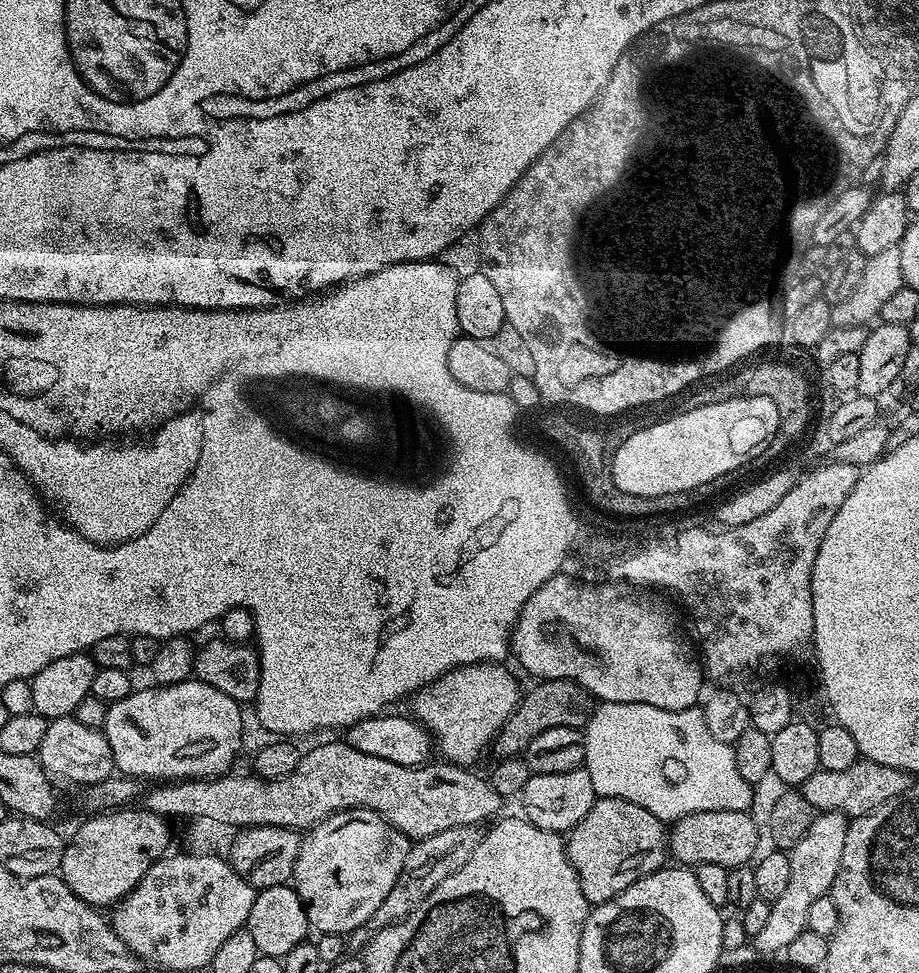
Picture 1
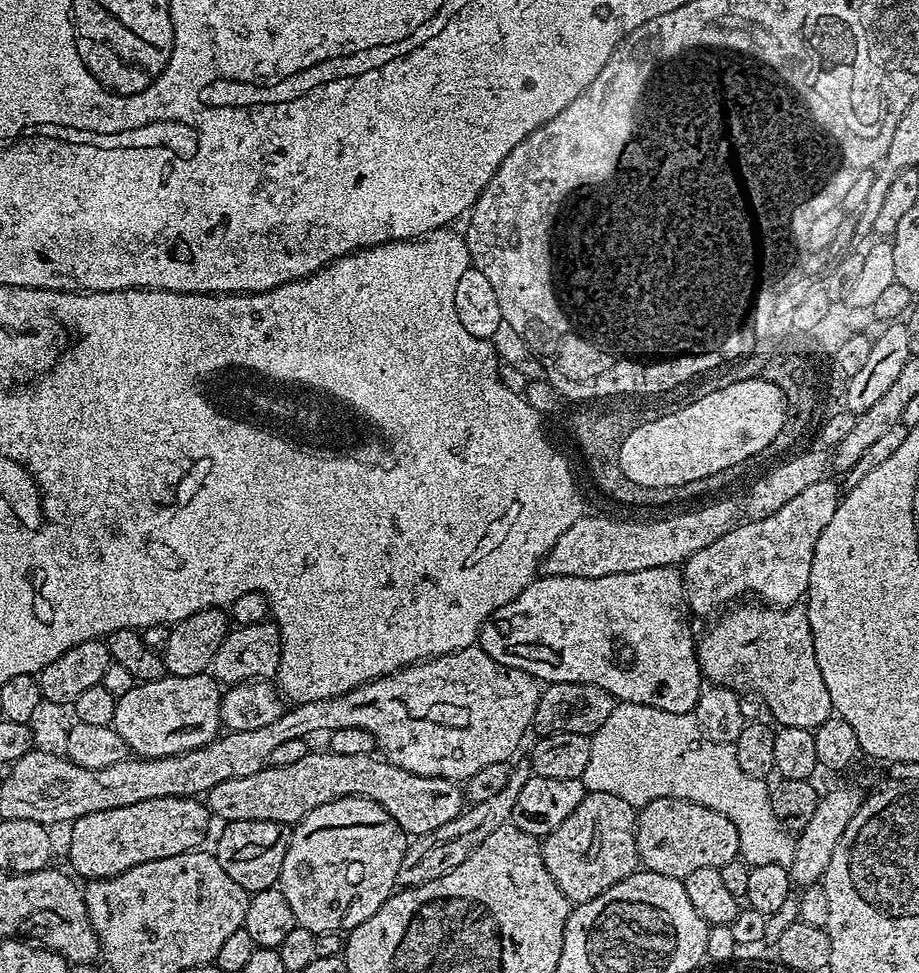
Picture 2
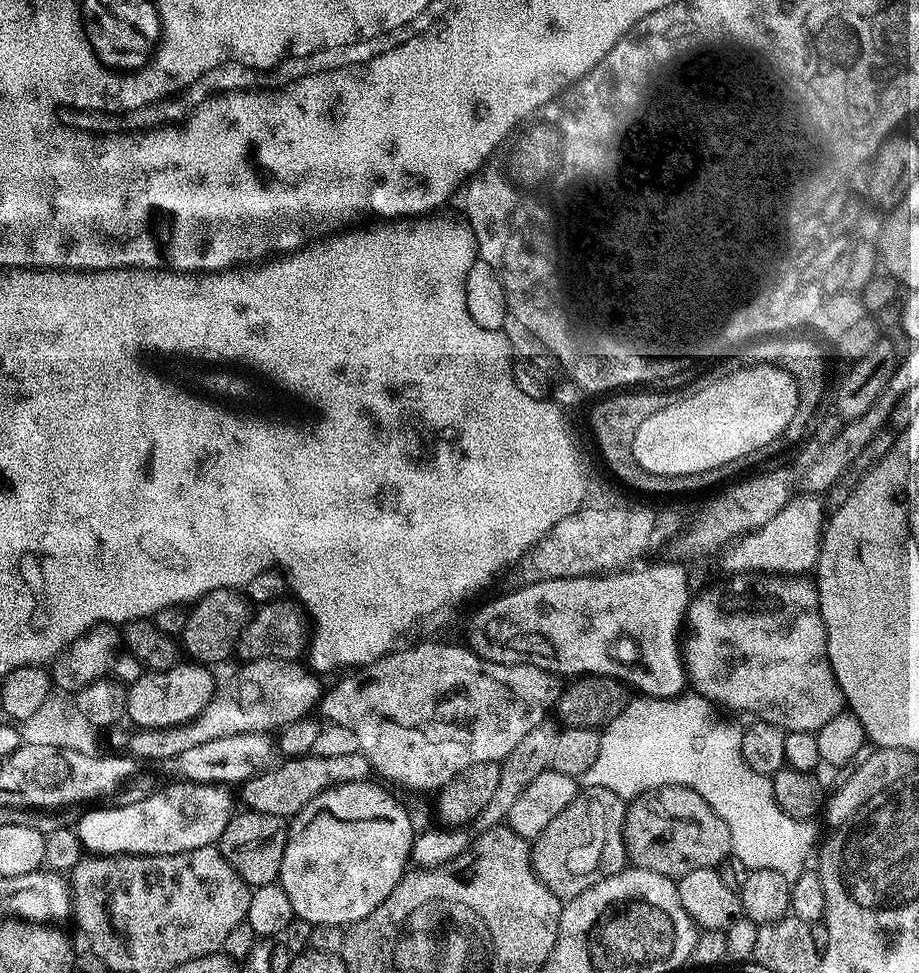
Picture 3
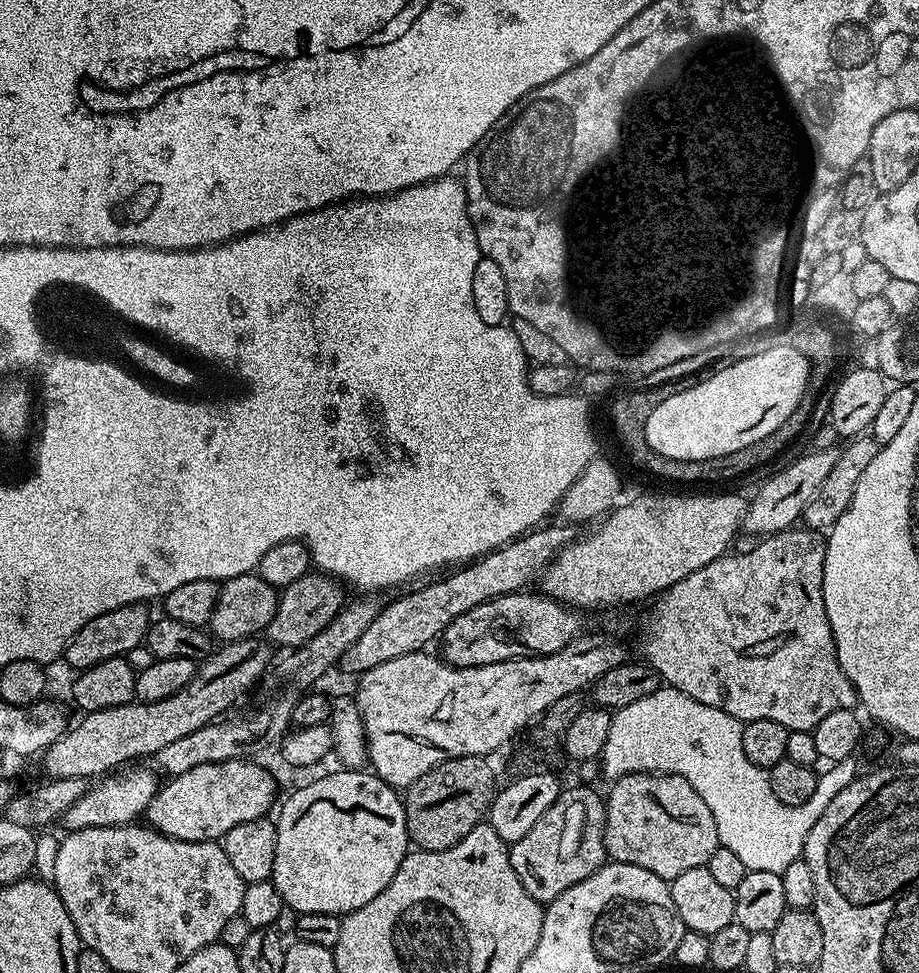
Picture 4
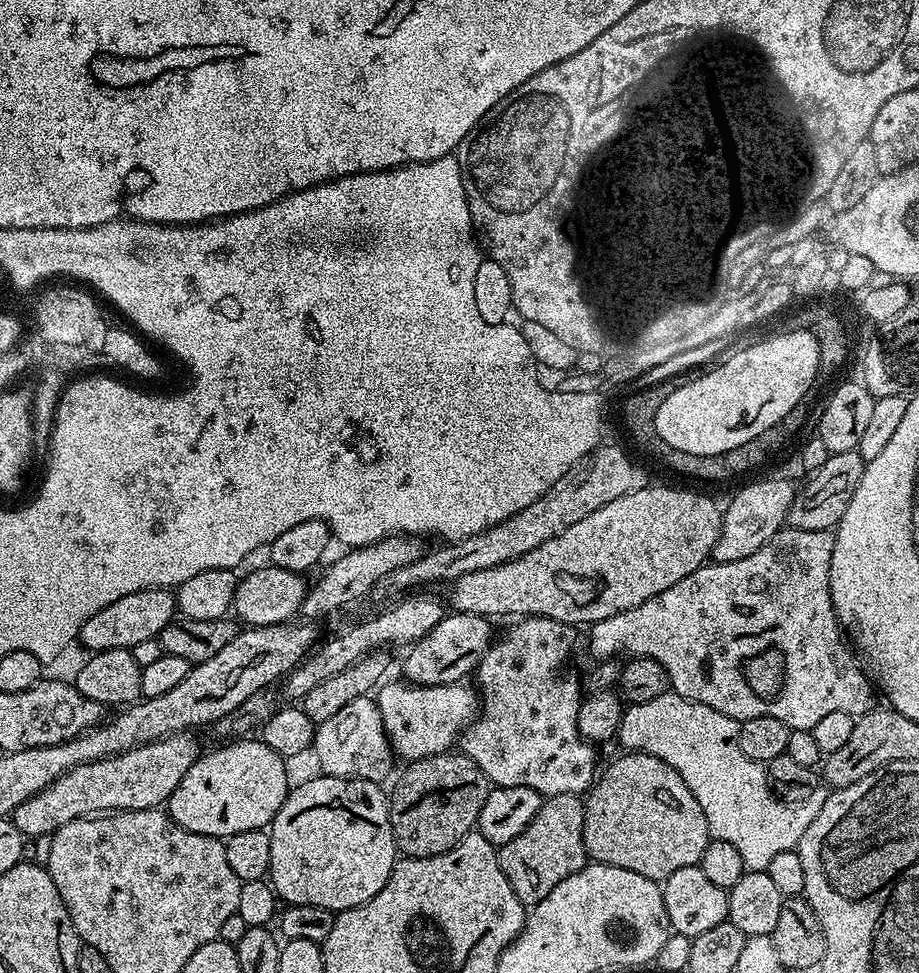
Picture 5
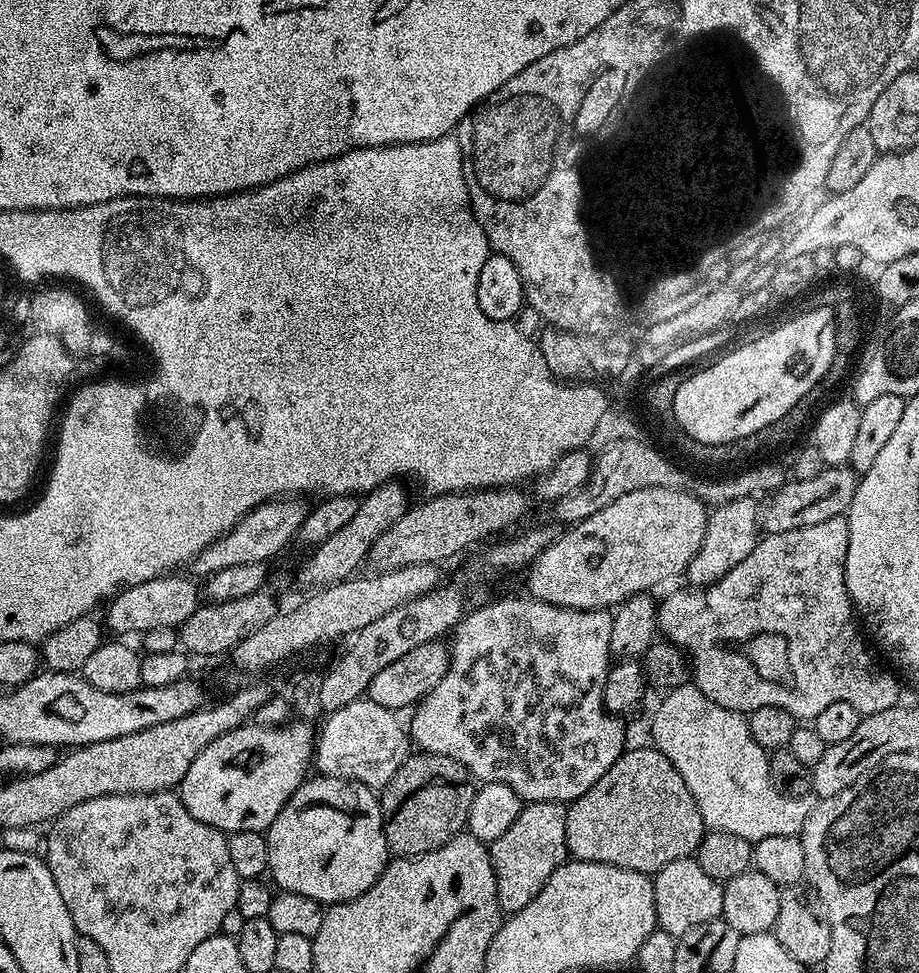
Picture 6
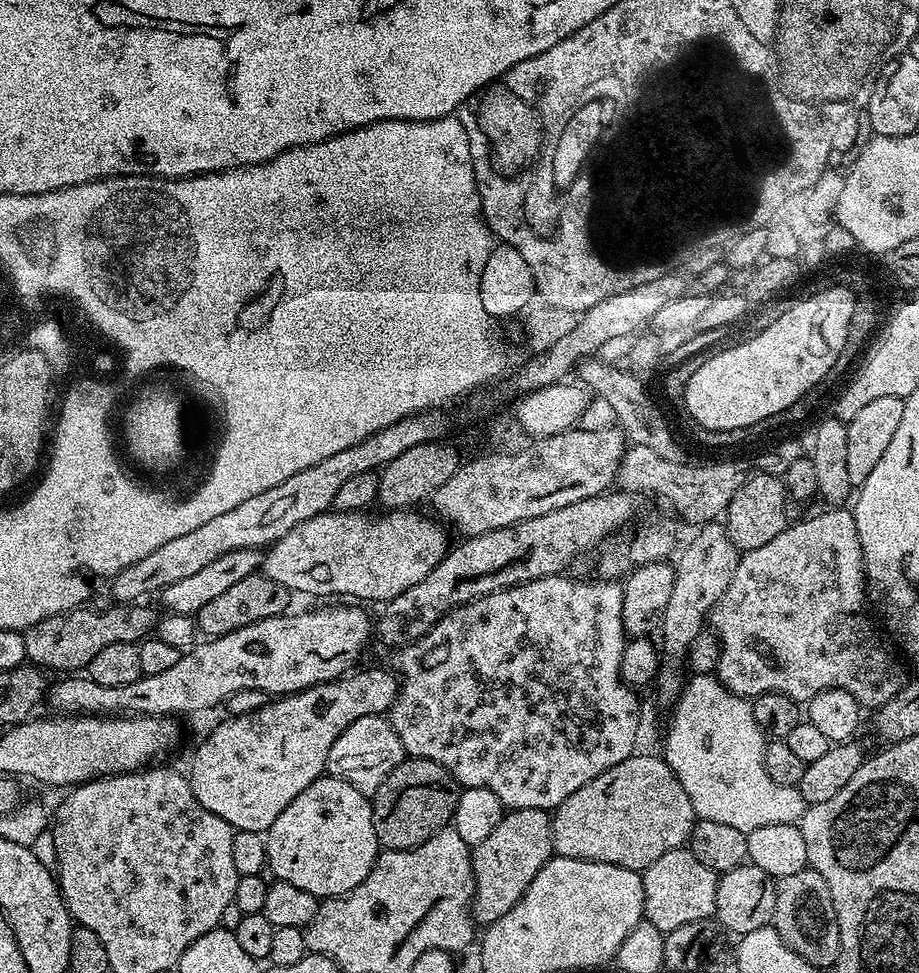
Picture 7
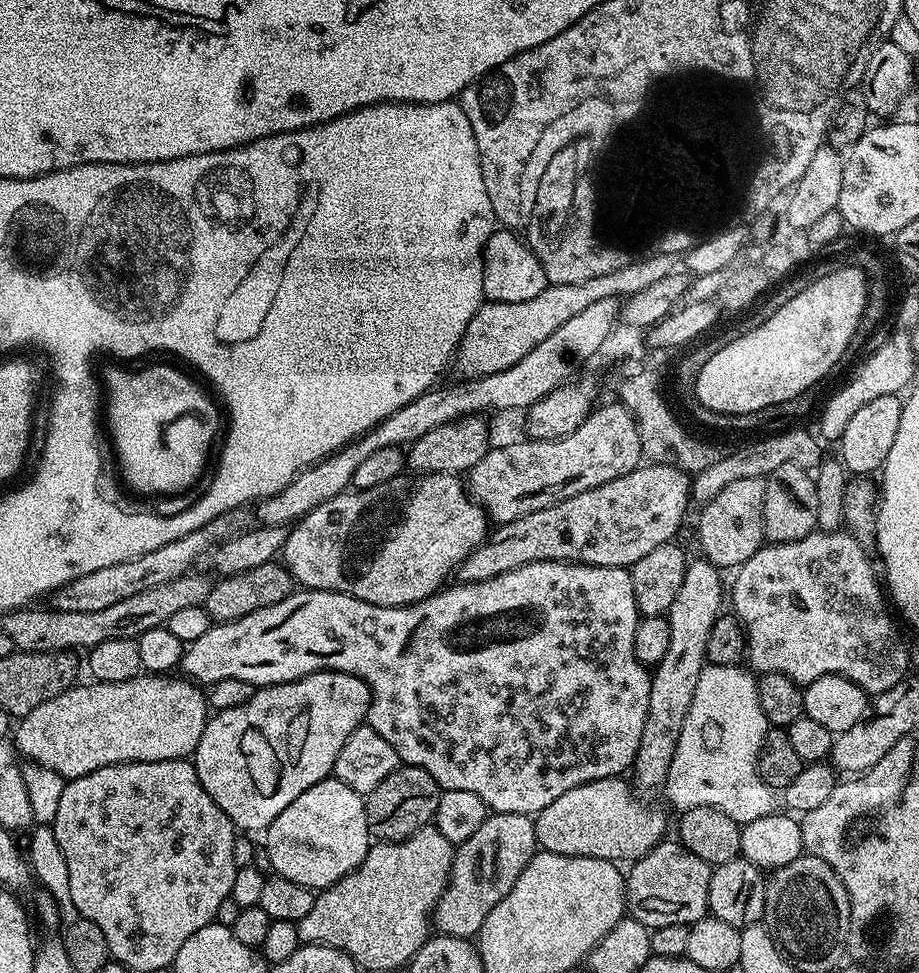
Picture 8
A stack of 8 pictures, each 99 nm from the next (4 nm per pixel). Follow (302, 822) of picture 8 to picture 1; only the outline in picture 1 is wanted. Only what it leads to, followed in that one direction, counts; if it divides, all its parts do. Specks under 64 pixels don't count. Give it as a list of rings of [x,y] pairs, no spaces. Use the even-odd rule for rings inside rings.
[[[347,808],[303,833],[290,879],[304,903],[308,923],[320,934],[349,934],[363,928],[402,873],[410,841],[377,812]]]

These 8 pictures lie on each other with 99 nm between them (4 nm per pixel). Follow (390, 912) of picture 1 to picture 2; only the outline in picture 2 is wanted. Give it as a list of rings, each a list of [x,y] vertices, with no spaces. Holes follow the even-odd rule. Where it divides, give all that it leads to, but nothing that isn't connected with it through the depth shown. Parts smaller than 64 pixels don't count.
[[[527,763],[520,766],[519,764],[515,765],[510,778],[507,779],[506,786],[502,787],[501,793],[486,799],[483,803],[471,805],[450,822],[438,827],[437,830],[413,837],[409,841],[406,854],[403,855],[397,883],[401,887],[416,887],[460,866],[478,845],[481,845],[490,834],[494,834],[494,831],[498,830],[499,826],[511,821],[519,791],[522,790],[531,775],[531,767]]]

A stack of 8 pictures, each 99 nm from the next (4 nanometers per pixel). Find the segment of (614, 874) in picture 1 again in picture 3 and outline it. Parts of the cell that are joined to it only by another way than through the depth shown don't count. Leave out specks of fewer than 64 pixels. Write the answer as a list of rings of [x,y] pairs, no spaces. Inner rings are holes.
[[[589,788],[577,794],[574,802],[531,845],[532,871],[562,902],[590,890],[602,878],[624,871],[629,863],[624,849],[625,811],[625,800],[614,794],[614,790]]]

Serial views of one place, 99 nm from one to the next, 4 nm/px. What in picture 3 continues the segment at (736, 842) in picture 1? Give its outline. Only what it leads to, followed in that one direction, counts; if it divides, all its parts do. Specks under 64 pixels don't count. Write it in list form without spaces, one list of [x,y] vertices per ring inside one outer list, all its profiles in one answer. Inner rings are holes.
[[[671,784],[651,792],[643,792],[627,805],[624,813],[624,849],[635,867],[654,870],[654,874],[679,878],[690,874],[690,870],[719,869],[720,865],[729,859],[732,839],[730,830],[726,830],[726,822],[722,822],[722,818],[714,814],[702,794],[694,794],[694,790],[686,786]]]

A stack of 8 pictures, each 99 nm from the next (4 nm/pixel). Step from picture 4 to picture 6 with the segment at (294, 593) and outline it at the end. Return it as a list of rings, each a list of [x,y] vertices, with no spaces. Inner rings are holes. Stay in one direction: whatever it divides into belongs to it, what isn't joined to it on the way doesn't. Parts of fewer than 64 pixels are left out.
[[[509,486],[506,488],[478,488],[470,492],[443,492],[441,496],[428,496],[424,498],[424,501],[421,504],[413,503],[411,507],[409,507],[408,511],[402,514],[402,518],[398,518],[398,522],[394,522],[394,526],[390,526],[390,530],[386,530],[376,539],[374,542],[374,546],[370,546],[370,550],[368,551],[368,559],[366,561],[367,567],[372,567],[369,569],[375,570],[376,572],[389,572],[390,570],[394,570],[395,568],[400,568],[404,564],[434,564],[439,565],[441,563],[440,560],[448,560],[451,556],[456,556],[459,554],[463,548],[468,548],[471,544],[476,544],[479,540],[487,541],[489,538],[495,537],[497,534],[495,532],[500,532],[503,530],[507,524],[512,524],[516,519],[519,518],[520,515],[524,512],[524,507],[527,506],[528,500],[526,497],[520,493],[521,489],[516,486]]]

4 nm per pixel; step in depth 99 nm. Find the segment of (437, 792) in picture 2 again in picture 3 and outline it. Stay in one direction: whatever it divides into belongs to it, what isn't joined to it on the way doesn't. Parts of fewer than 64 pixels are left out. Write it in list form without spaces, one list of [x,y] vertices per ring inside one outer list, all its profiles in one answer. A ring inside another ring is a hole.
[[[359,750],[354,754],[346,754],[343,758],[322,758],[309,754],[288,758],[280,763],[284,764],[277,768],[269,767],[244,781],[239,792],[241,791],[240,796],[244,799],[245,809],[291,818],[298,814],[298,810],[302,810],[302,806],[306,806],[306,802],[310,802],[310,798],[322,794],[322,790],[346,782],[366,780],[370,776],[369,762]]]

